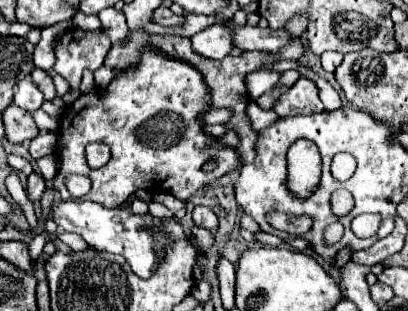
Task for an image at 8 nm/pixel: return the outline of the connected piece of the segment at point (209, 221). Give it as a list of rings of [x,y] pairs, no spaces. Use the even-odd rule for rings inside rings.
[[[194,207],[192,211],[192,219],[198,227],[204,227],[208,231],[216,231],[218,229],[218,217],[214,215],[214,211],[210,207]]]

